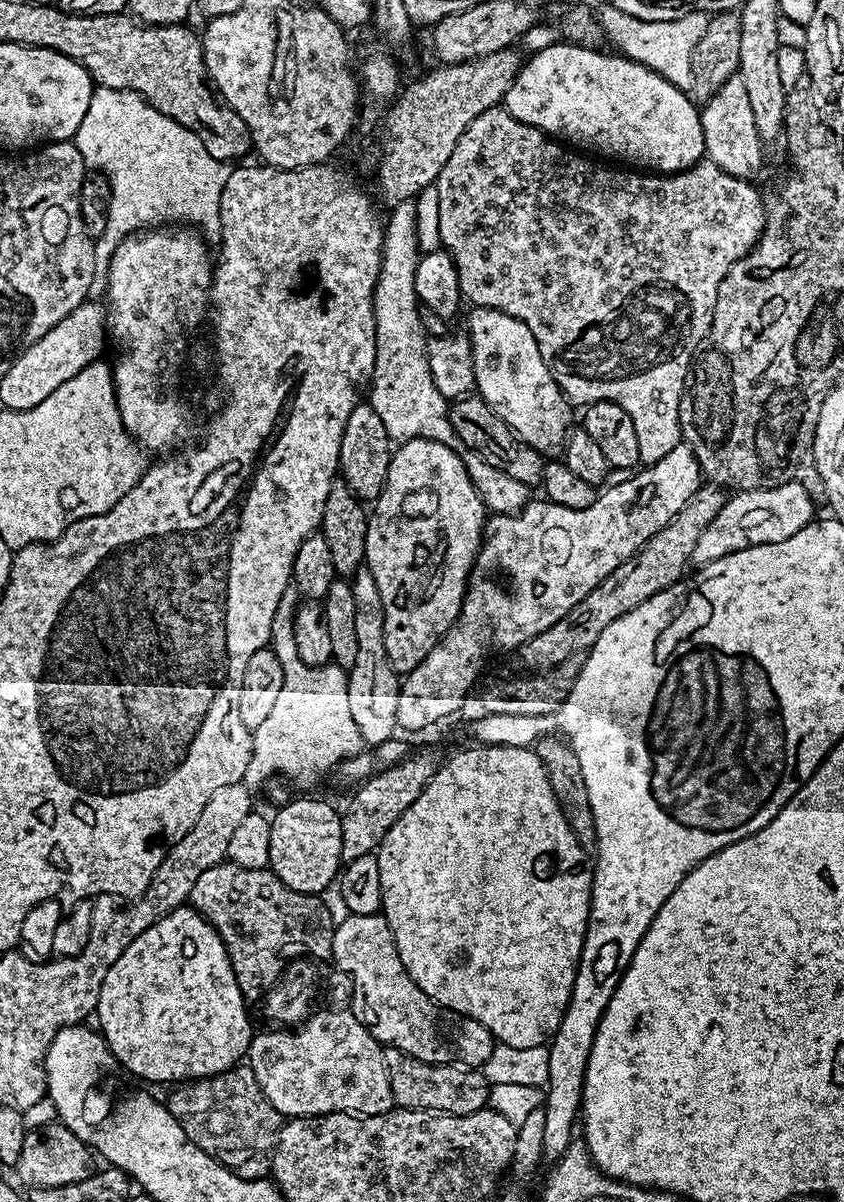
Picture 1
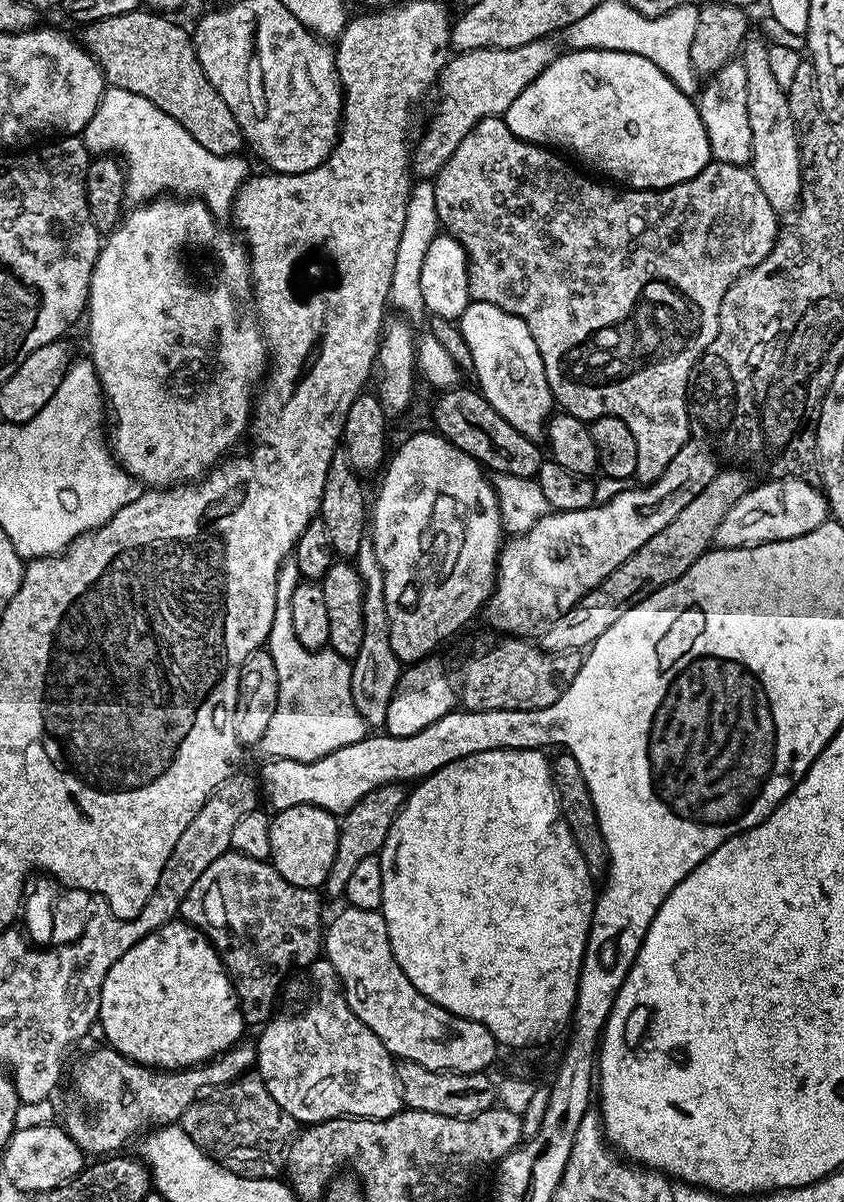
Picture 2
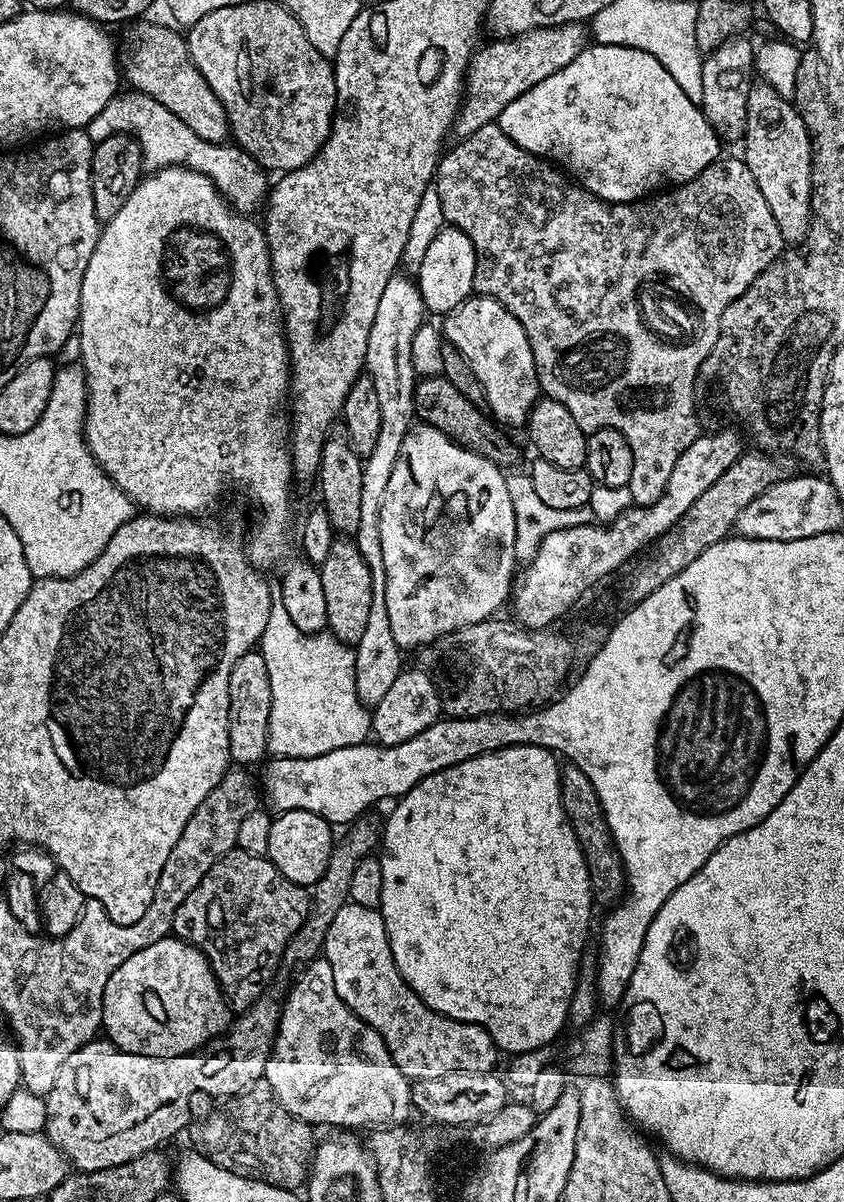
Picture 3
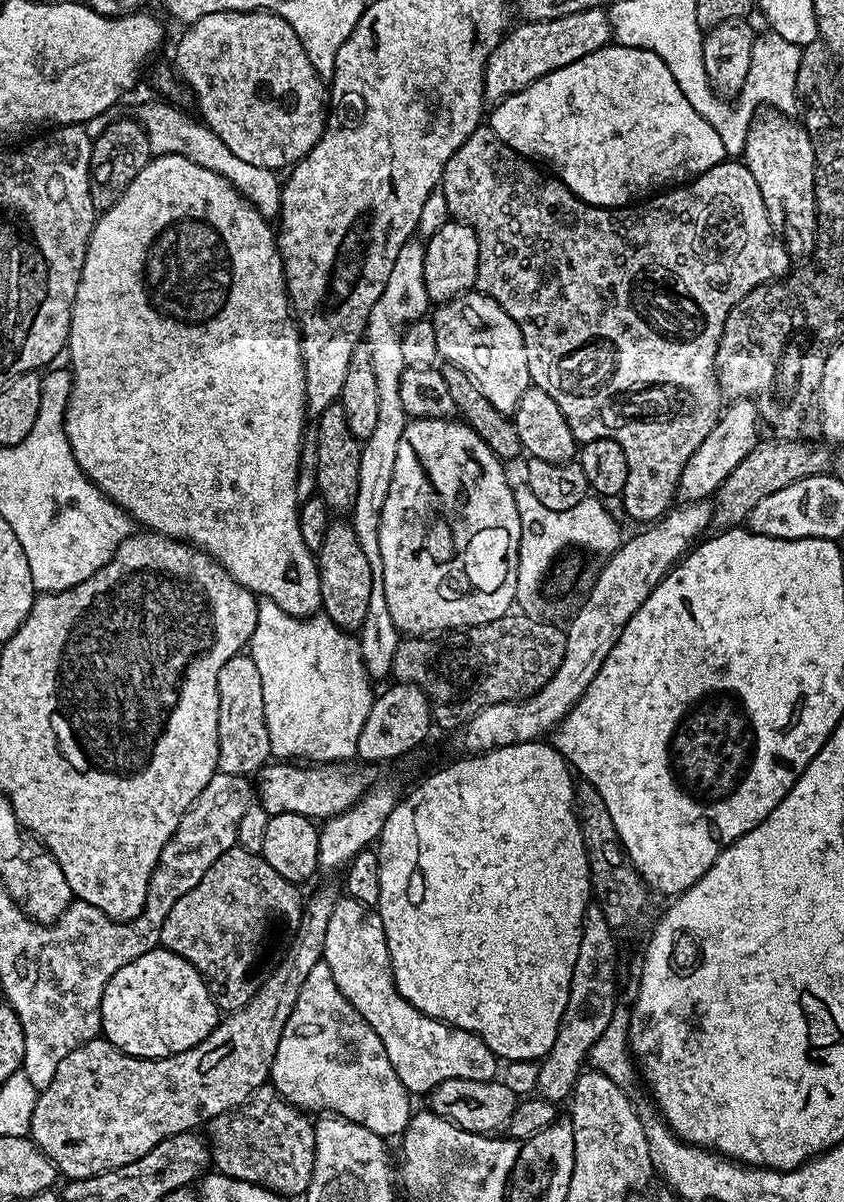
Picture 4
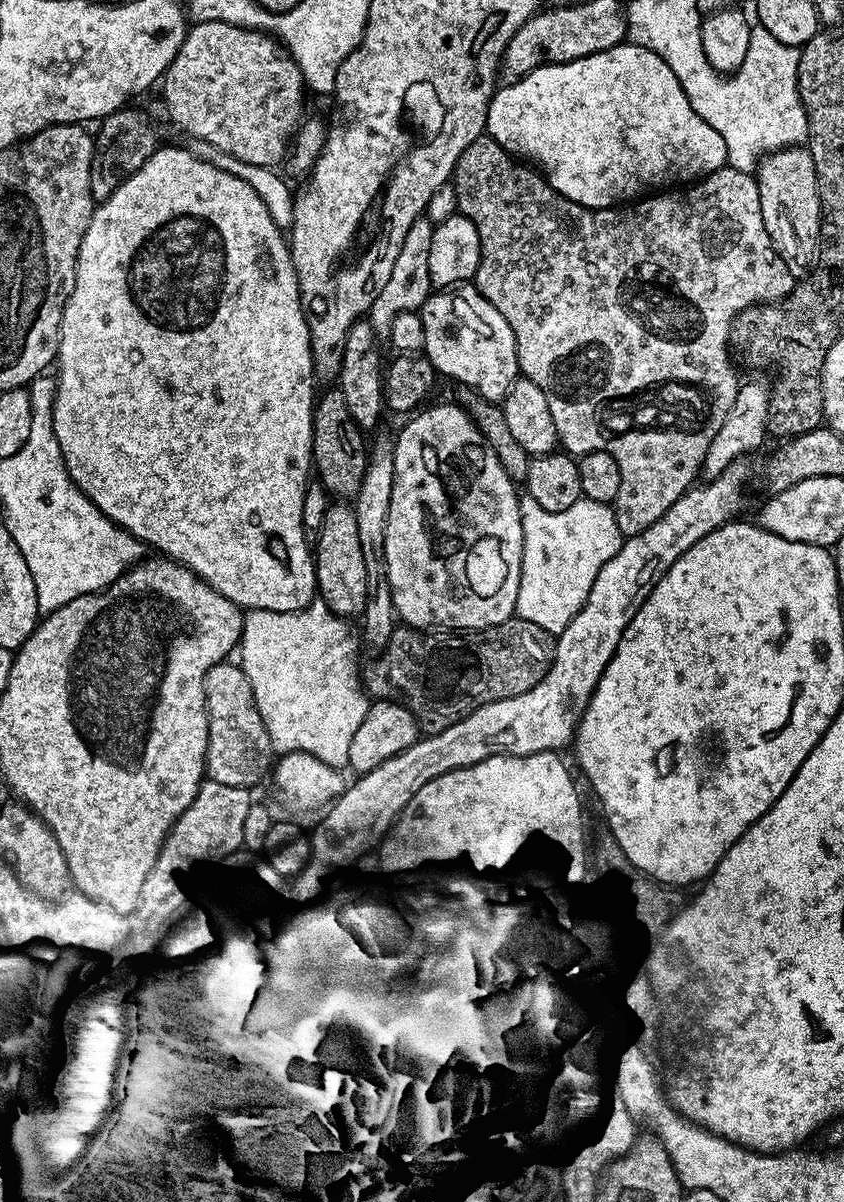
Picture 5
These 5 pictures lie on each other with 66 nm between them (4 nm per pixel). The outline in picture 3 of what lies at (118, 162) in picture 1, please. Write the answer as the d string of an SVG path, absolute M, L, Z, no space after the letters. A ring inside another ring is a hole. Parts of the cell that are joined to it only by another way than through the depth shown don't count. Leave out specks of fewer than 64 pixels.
M135 90L127 91L113 96L86 126L88 137L93 142L127 134L140 144L145 169L189 168L201 172L220 191L220 195L241 214L252 214L259 204L261 207L265 203L270 191L269 173L260 167L259 162L249 152L228 142L206 142L198 138L198 134L194 134L194 130L190 130L190 126L186 126L182 118L170 114L170 110L162 106L162 102L154 102L154 98Z

